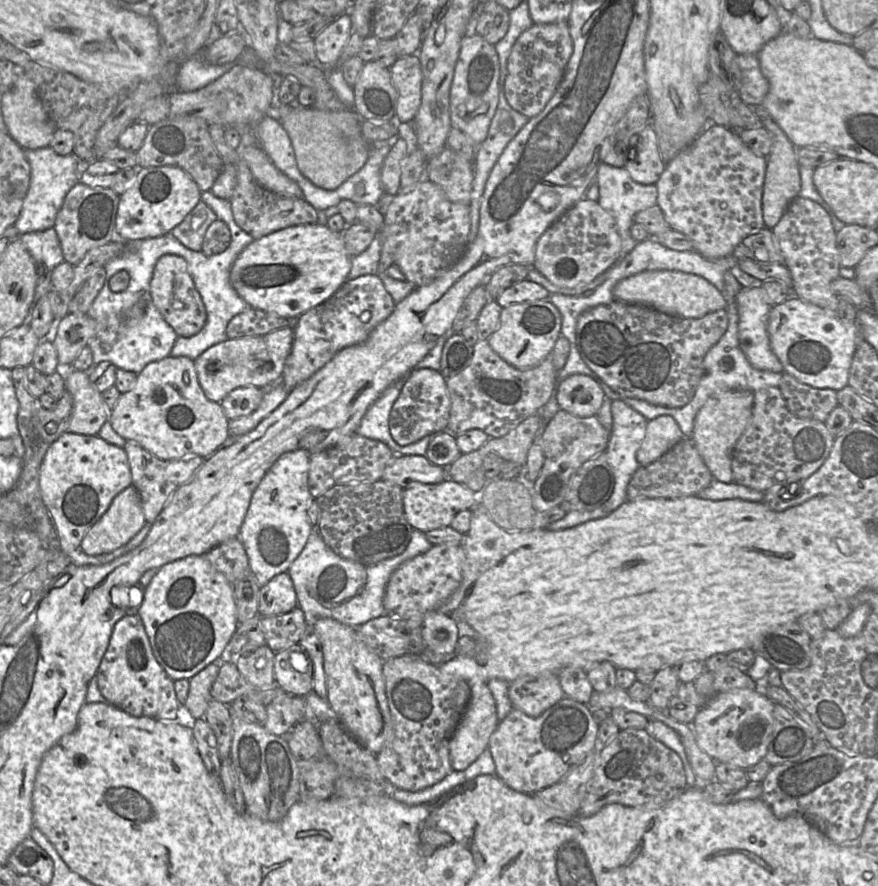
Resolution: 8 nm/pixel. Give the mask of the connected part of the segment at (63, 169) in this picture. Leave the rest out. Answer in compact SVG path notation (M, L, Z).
M51 147L24 149L31 167L31 179L21 213L14 225L18 235L53 228L56 216L61 209L65 196L80 181L83 164L73 153L59 155Z

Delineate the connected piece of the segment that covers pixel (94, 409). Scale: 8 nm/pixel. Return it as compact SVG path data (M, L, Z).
M72 366L66 374L64 386L73 399L68 431L81 435L97 435L110 413L102 393L92 385L85 371L75 370Z

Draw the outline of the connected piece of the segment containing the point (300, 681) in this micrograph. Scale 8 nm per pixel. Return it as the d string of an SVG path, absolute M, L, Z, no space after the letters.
M300 644L277 652L274 660L275 685L278 685L286 693L295 696L305 697L313 689L312 663L311 668L305 673L298 672L290 662L293 653L303 653L308 660L308 654Z

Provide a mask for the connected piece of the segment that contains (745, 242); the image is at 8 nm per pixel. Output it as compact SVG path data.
M767 227L746 236L735 247L732 256L737 259L750 258L758 263L784 264L772 230Z

